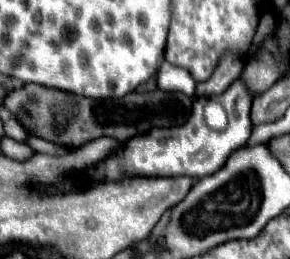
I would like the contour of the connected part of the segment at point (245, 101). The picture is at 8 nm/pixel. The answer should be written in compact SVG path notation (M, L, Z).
M239 78L221 96L215 96L211 100L217 100L219 104L223 104L223 108L229 116L229 124L223 132L215 132L205 124L203 106L207 104L207 98L205 96L195 98L191 116L185 124L181 124L177 128L157 128L153 132L147 132L145 136L137 136L133 140L127 140L123 144L123 148L115 156L111 156L111 160L101 162L95 172L91 170L89 178L95 178L95 180L97 178L117 180L123 176L191 176L191 178L203 178L203 176L217 172L219 168L225 166L231 152L245 146L249 136L251 136L251 130L253 130L253 124L251 124L253 94L247 88L247 84Z

